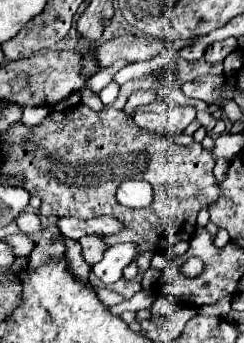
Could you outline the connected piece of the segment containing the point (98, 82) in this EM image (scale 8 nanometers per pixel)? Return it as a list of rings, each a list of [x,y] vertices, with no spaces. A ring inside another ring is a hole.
[[[117,60],[117,64],[113,66],[99,70],[94,76],[92,76],[88,82],[87,87],[94,93],[99,95],[99,92],[113,80],[113,77],[123,66],[125,66],[127,60]]]

